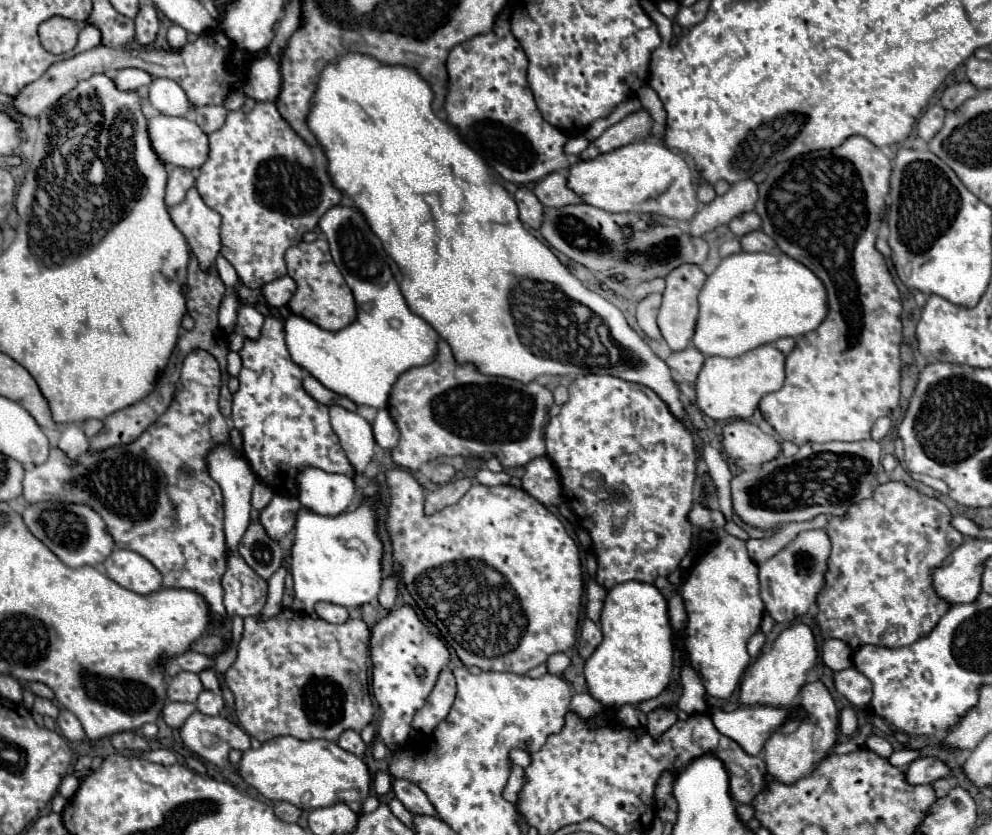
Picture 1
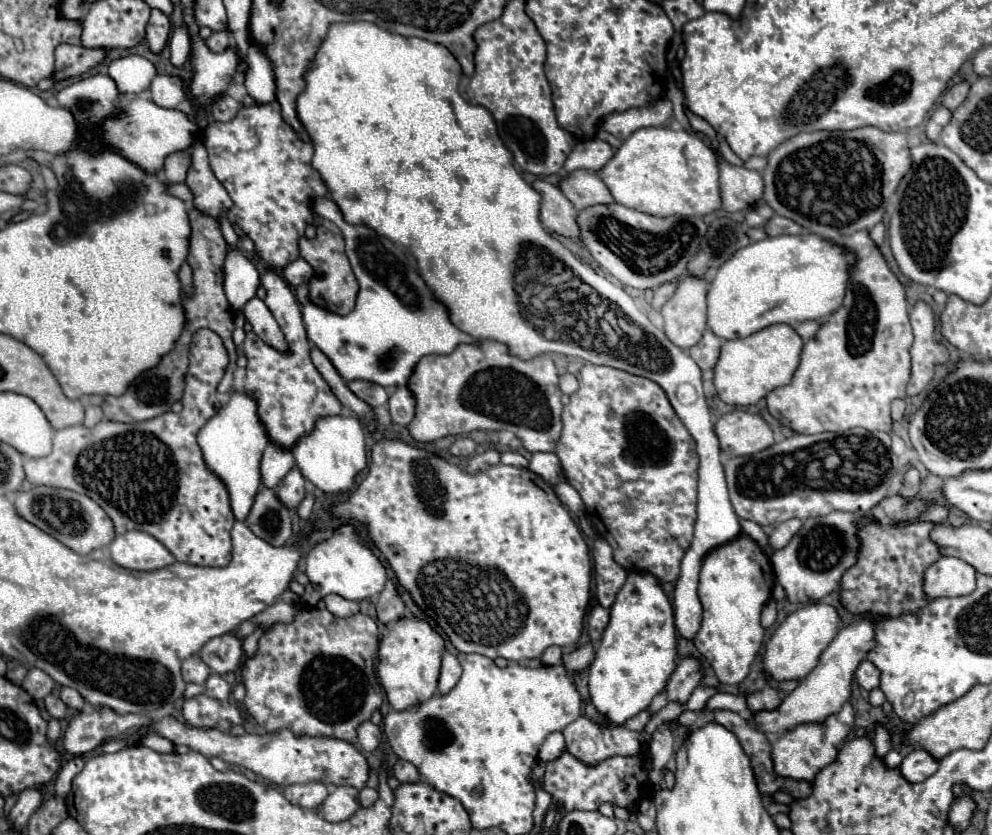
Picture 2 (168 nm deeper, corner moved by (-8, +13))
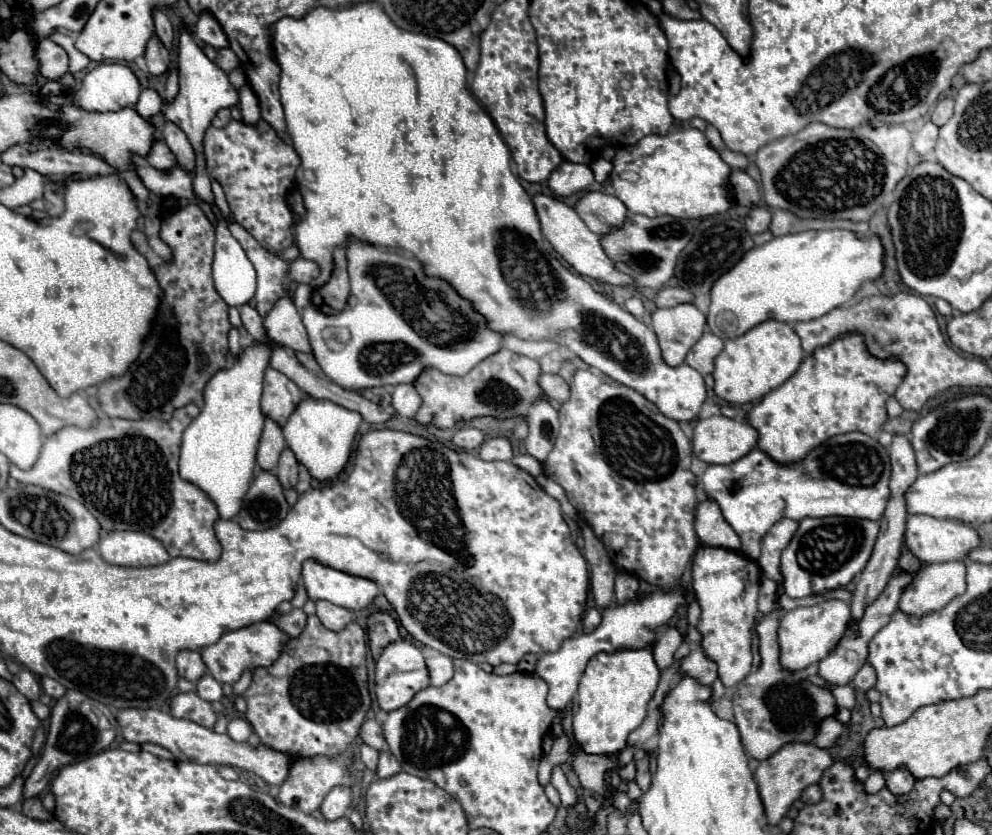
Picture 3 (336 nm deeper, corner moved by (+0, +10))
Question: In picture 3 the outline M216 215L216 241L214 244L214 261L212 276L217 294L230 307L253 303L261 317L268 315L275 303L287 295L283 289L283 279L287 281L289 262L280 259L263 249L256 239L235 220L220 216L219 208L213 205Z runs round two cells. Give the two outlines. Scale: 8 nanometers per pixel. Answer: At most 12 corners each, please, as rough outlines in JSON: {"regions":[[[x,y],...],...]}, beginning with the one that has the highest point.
{"regions":[[[213,205],[212,276],[230,307],[253,303],[255,269]],[[224,218],[256,272],[253,305],[261,317],[287,295],[289,262]]]}

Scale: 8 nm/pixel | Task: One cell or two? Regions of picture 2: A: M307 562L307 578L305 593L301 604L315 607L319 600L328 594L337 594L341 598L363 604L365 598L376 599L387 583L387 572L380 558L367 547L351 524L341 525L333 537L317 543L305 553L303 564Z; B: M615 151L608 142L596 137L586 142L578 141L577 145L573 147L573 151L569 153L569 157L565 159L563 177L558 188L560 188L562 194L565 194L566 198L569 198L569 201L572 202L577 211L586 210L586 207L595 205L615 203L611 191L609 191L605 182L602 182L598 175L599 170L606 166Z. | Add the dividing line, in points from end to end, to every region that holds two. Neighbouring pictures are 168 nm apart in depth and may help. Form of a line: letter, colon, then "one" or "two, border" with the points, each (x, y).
A: one
B: two, border (597, 173), (595, 171), (576, 169), (570, 173), (563, 174)

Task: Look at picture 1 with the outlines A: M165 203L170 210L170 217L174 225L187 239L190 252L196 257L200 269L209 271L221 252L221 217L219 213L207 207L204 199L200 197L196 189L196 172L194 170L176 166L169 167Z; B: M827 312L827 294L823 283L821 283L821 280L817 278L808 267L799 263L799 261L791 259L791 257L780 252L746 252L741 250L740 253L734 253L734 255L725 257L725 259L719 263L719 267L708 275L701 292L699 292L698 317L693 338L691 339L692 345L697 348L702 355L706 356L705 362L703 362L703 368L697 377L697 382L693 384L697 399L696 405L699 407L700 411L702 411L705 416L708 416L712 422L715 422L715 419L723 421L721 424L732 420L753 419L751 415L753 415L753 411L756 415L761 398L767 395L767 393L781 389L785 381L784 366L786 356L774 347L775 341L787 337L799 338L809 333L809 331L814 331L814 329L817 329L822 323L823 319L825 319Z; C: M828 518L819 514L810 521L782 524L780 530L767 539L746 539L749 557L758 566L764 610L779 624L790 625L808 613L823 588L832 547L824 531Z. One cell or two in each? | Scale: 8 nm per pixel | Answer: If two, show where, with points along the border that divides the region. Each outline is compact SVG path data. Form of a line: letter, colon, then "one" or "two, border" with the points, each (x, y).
A: two, border (195, 188), (192, 187), (180, 202), (169, 209)
B: two, border (773, 344), (761, 344), (733, 357), (706, 356)
C: two, border (823, 529), (803, 530), (775, 554), (757, 565)

